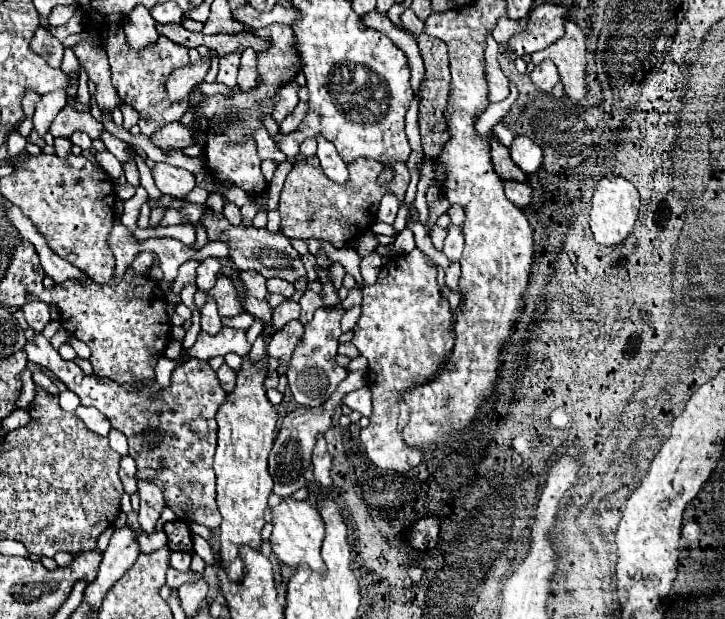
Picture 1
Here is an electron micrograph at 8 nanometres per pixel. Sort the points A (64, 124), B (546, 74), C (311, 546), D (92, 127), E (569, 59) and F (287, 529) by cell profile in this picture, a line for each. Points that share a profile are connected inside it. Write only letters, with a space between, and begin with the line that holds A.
A D
B
C F
E

